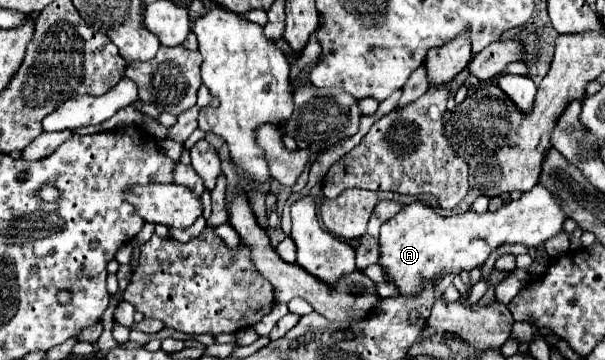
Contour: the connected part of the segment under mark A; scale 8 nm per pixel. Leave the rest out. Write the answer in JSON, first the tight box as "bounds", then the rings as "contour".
{"bounds":[378,183,568,297],"contour":[[[536,183],[532,191],[522,193],[520,199],[502,205],[498,211],[440,217],[434,207],[424,203],[412,203],[402,207],[392,219],[380,227],[380,259],[378,265],[386,273],[386,281],[392,283],[398,295],[416,297],[426,285],[438,285],[446,275],[458,275],[480,267],[486,257],[504,243],[520,243],[526,247],[540,247],[546,239],[558,235],[568,219],[560,207],[556,195],[542,183]]]}

